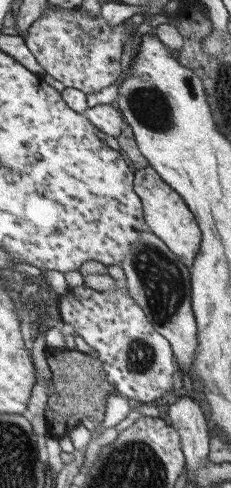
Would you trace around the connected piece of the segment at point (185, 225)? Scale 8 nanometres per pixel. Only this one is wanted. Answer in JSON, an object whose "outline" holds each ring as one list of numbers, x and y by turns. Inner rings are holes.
{"outline":[[151,166,136,171,135,191,143,200,144,217,149,225,150,233,162,240,170,248,170,251,177,255,182,265,191,268,201,246,202,233,194,214,184,203,179,192,160,177,159,173]]}

